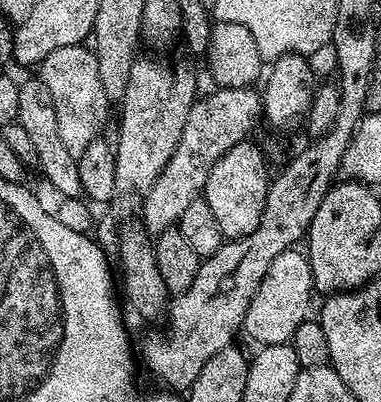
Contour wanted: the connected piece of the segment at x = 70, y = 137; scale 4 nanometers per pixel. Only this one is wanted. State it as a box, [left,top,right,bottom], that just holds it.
[38,44,110,151]

